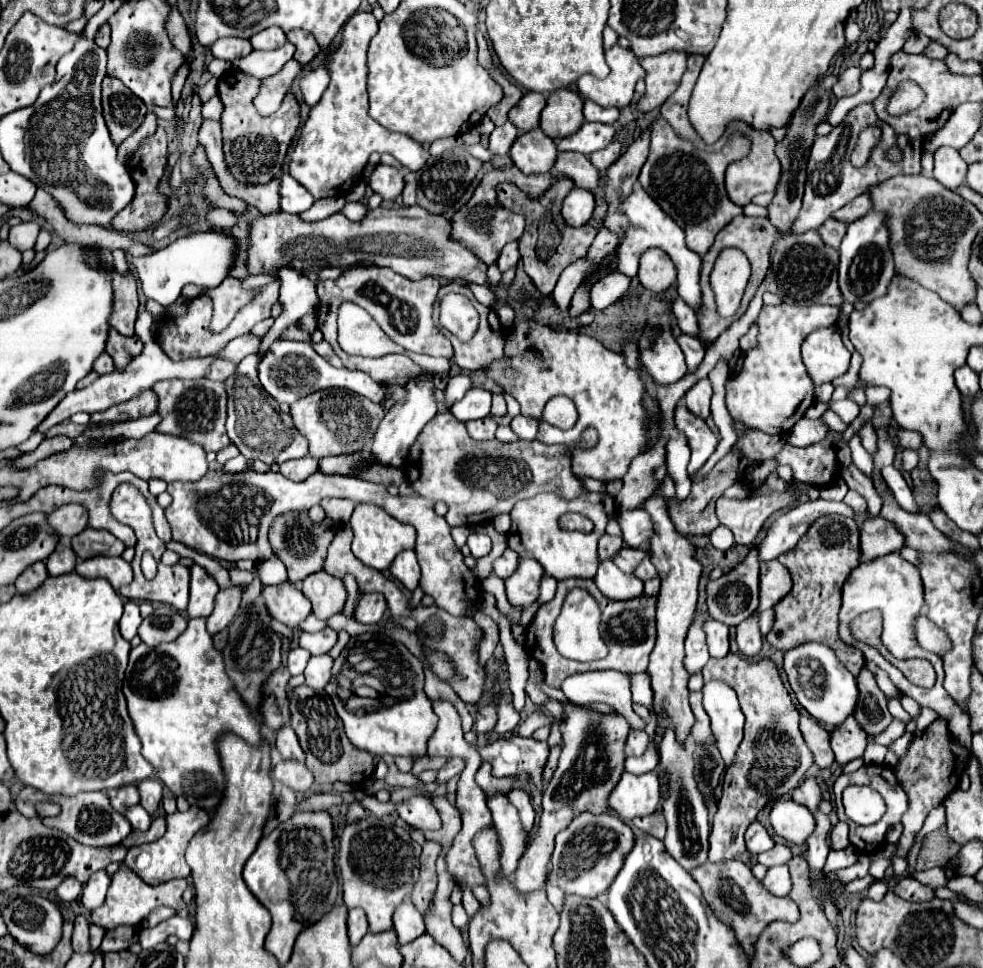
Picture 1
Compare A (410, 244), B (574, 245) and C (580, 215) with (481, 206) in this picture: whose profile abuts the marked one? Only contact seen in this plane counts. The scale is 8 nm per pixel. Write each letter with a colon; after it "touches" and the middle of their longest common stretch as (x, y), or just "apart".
A: touches (462, 242)
B: touches (520, 190)
C: apart

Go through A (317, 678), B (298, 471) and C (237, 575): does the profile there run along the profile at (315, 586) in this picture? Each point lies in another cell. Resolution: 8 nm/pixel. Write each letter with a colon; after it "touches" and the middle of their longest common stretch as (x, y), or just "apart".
A: apart
B: apart
C: apart

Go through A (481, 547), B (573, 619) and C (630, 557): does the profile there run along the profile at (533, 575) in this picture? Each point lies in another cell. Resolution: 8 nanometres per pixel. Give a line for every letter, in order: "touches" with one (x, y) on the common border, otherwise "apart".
A: apart
B: apart
C: apart

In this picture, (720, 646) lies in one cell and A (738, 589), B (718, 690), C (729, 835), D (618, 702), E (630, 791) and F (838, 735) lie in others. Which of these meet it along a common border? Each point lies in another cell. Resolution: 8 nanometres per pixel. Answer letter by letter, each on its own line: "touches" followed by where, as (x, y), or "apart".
A: touches (720, 621)
B: apart
C: touches (720, 657)
D: apart
E: apart
F: apart

